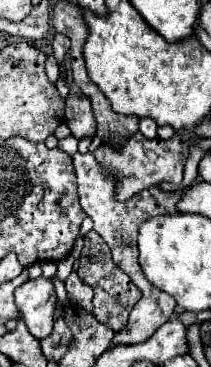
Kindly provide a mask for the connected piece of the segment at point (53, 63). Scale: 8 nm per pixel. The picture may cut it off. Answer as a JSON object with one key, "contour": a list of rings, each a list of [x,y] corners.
{"contour":[[[53,54],[48,56],[45,63],[45,70],[49,81],[56,86],[60,73],[57,61]]]}

